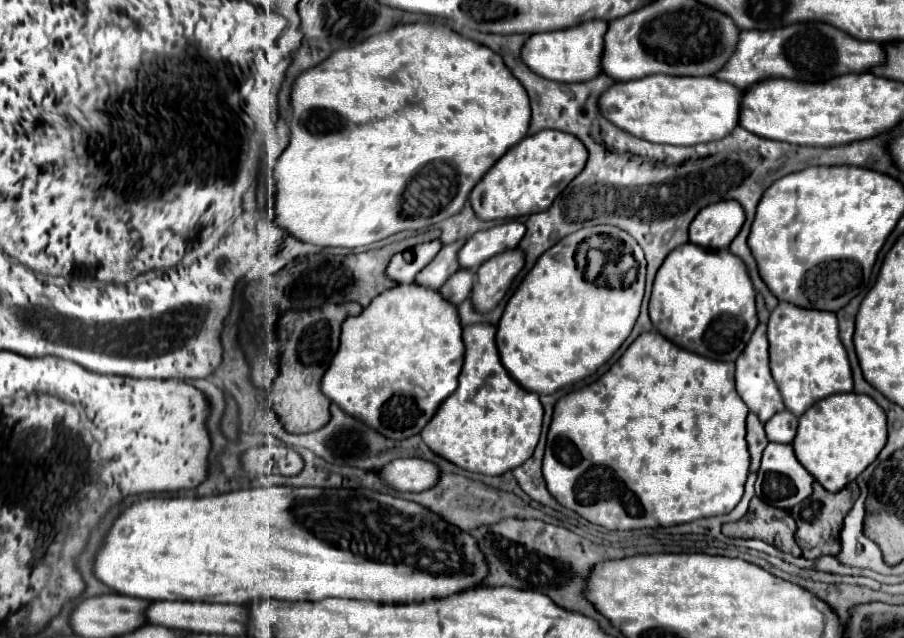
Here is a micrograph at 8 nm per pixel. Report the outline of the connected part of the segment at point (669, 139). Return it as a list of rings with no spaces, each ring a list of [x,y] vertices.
[[[653,74],[641,80],[615,82],[599,96],[599,108],[607,120],[633,136],[655,142],[693,146],[721,140],[739,124],[739,102],[743,90],[715,76],[665,76]]]

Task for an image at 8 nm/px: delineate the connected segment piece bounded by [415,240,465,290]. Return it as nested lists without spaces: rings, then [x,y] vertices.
[[[459,240],[455,244],[449,244],[449,246],[443,246],[439,250],[439,254],[425,266],[425,270],[421,270],[415,278],[415,284],[419,286],[427,286],[431,290],[439,290],[445,280],[455,274],[459,270],[459,264],[457,264],[457,250],[461,248],[465,240]]]

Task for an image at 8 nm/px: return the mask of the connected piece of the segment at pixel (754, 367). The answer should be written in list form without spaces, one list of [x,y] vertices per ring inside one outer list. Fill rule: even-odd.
[[[759,324],[749,340],[749,344],[745,346],[745,352],[741,352],[741,356],[735,360],[735,384],[737,384],[737,392],[739,396],[743,398],[743,402],[749,406],[749,410],[753,414],[759,416],[761,422],[767,422],[773,414],[785,410],[783,406],[783,400],[781,400],[781,394],[771,378],[771,372],[769,372],[769,354],[767,354],[767,326]]]

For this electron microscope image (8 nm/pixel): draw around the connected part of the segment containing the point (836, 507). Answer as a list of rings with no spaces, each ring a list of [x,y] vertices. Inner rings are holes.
[[[857,482],[847,484],[843,490],[831,494],[827,492],[821,484],[813,484],[813,494],[809,498],[805,498],[801,504],[791,508],[791,514],[797,522],[797,532],[795,532],[795,540],[799,544],[799,548],[803,550],[803,558],[815,560],[819,556],[825,554],[837,554],[839,552],[839,530],[843,526],[843,518],[847,516],[847,512],[853,508],[855,500],[859,498],[859,486]],[[833,538],[833,542],[831,542]]]

